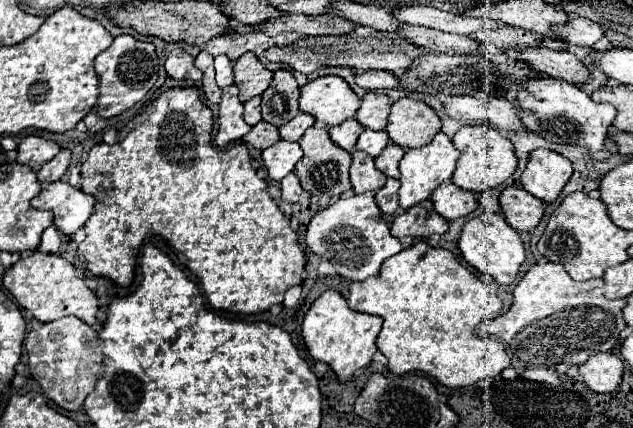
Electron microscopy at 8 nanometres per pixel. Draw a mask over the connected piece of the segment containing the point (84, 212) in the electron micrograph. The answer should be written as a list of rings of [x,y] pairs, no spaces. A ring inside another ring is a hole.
[[[55,181],[43,185],[41,193],[31,201],[31,207],[53,211],[55,227],[61,233],[71,235],[85,225],[93,211],[93,203],[95,199],[85,195],[81,189],[69,185],[67,181]]]

